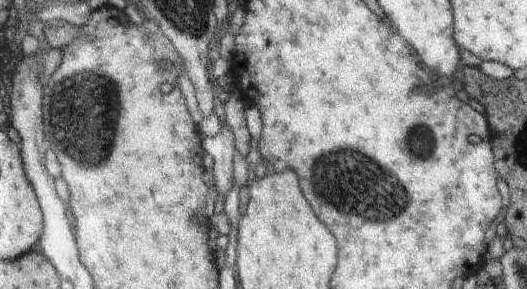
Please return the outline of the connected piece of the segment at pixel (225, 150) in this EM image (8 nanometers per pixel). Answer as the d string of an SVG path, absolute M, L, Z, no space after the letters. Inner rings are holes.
M222 124L222 132L215 137L205 138L204 149L212 159L211 179L215 181L216 191L225 200L228 190L233 188L233 167L235 146L233 145L233 133Z

